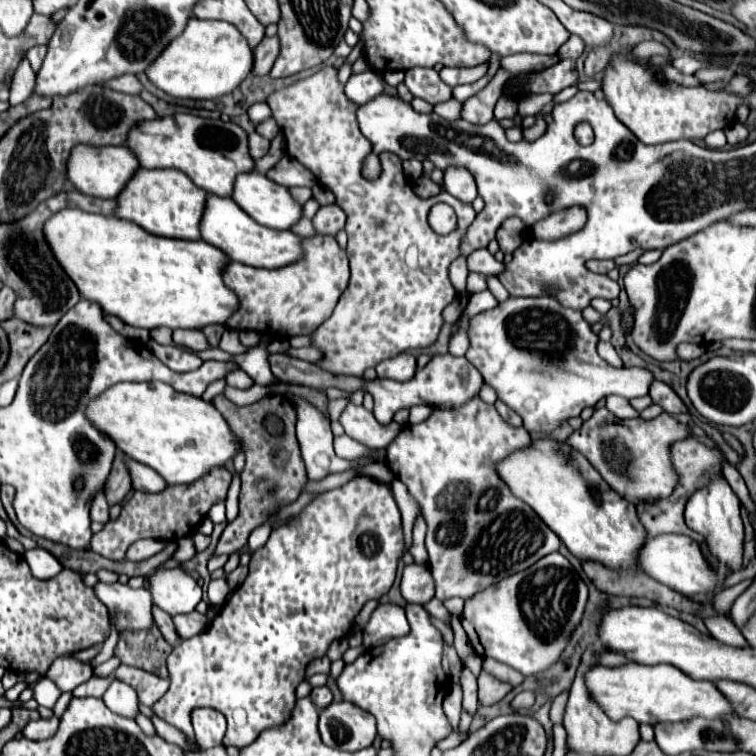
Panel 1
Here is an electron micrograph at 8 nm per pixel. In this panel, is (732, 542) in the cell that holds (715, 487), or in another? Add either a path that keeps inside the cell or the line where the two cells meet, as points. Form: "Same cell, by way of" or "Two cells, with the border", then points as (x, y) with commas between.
Same cell, by way of (718, 530)

